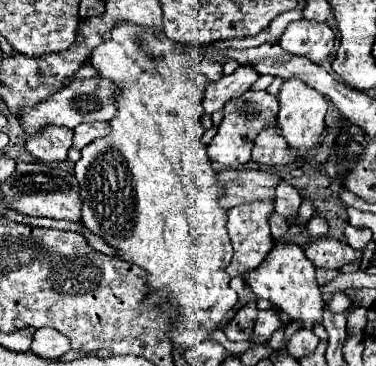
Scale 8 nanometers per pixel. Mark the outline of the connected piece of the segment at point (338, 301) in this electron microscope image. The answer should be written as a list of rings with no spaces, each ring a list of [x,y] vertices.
[[[336,294],[336,296],[332,298],[332,302],[328,304],[328,310],[330,310],[330,312],[336,312],[336,314],[344,314],[348,306],[350,306],[350,300],[348,300],[344,294]]]

